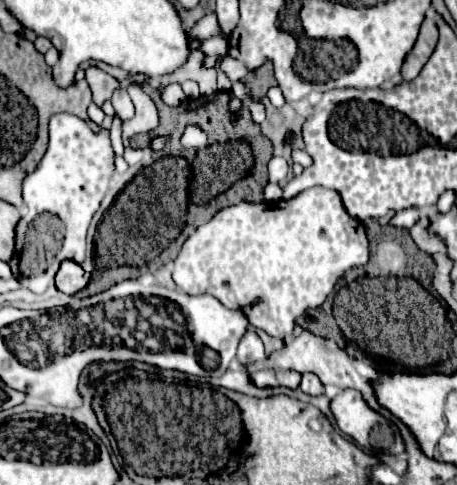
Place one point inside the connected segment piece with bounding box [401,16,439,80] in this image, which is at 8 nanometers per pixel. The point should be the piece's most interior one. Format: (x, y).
(417, 58)

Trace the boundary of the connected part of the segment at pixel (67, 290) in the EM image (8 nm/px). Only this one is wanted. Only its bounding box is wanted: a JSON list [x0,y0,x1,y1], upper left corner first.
[55,260,91,294]

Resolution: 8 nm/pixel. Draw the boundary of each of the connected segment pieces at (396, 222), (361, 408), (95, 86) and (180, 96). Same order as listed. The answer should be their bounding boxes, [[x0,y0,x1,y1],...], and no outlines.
[[391,208,419,228],[331,390,385,450],[89,68,119,106],[163,84,185,106]]

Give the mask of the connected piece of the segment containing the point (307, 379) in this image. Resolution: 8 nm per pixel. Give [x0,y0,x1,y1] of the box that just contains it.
[299,374,323,396]

